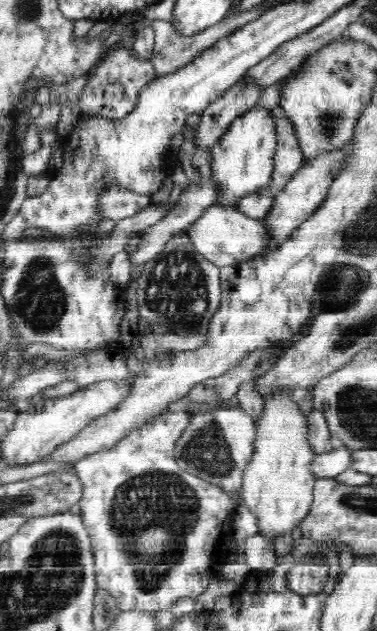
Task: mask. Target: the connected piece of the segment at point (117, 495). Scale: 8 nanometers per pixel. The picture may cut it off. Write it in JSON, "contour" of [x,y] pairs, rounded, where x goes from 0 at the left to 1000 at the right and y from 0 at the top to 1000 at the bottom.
{"contour":[[[440,651],[411,662],[398,662],[385,672],[350,681],[329,696],[310,699],[292,712],[265,713],[233,724],[220,724],[196,734],[196,746],[218,762],[218,791],[207,794],[212,800],[212,816],[218,818],[223,835],[241,851],[241,865],[252,886],[252,910],[257,930],[284,937],[308,949],[313,962],[324,970],[371,968],[411,971],[451,962],[456,956],[501,946],[520,951],[520,946],[541,940],[557,927],[557,918],[578,908],[578,899],[599,883],[599,875],[610,868],[615,846],[615,826],[623,813],[642,803],[639,775],[626,788],[613,788],[599,781],[576,780],[573,773],[531,758],[496,754],[475,740],[464,719],[464,702],[477,696],[477,689],[507,672],[507,656],[491,651],[456,655]]]}

